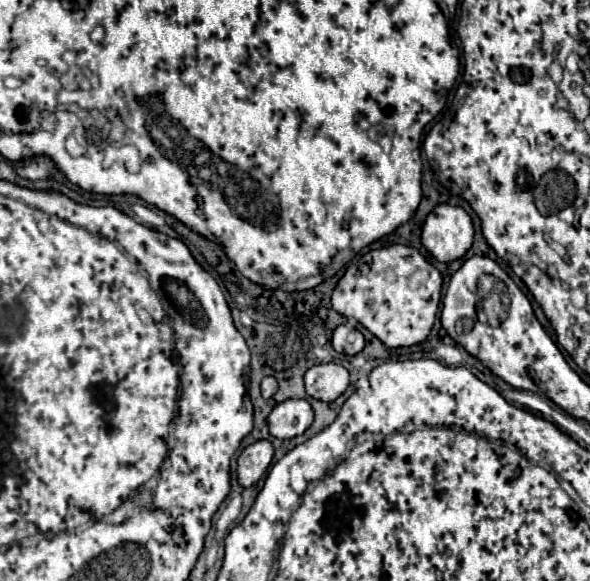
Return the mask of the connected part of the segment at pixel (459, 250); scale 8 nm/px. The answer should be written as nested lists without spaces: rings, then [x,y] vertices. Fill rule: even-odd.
[[[435,206],[425,218],[421,242],[437,262],[453,262],[463,258],[473,244],[471,216],[459,206]]]

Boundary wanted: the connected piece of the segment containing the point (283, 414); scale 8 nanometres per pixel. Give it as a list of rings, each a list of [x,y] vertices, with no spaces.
[[[285,400],[269,414],[269,432],[275,438],[295,438],[313,424],[313,408],[307,400]]]

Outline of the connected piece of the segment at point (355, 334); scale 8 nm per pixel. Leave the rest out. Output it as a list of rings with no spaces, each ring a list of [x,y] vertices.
[[[337,326],[335,332],[333,332],[333,338],[331,338],[331,344],[333,348],[339,352],[339,354],[347,354],[347,356],[355,356],[363,350],[365,346],[365,338],[359,330],[355,328],[347,328],[347,326]]]

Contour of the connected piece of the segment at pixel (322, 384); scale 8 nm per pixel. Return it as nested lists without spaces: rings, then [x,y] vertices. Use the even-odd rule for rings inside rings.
[[[315,364],[305,372],[305,390],[309,396],[333,402],[349,386],[349,372],[341,364]]]

